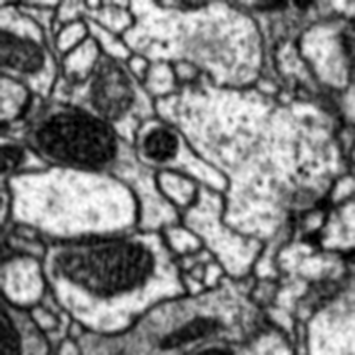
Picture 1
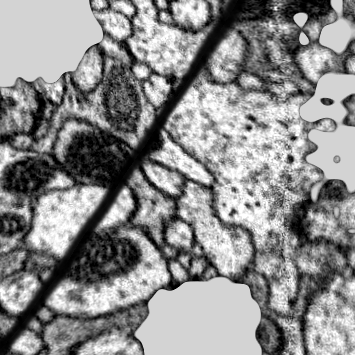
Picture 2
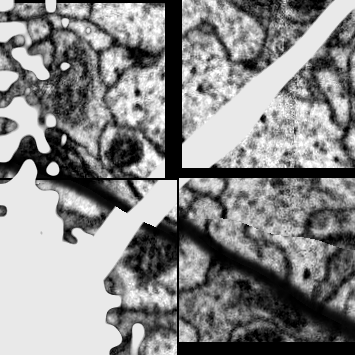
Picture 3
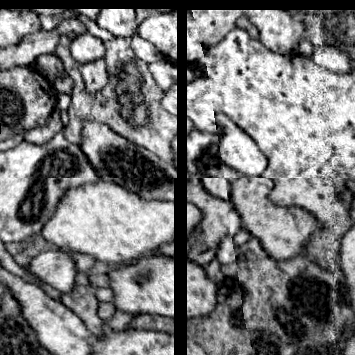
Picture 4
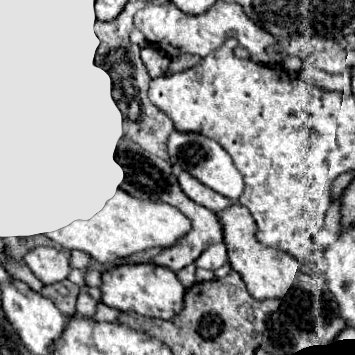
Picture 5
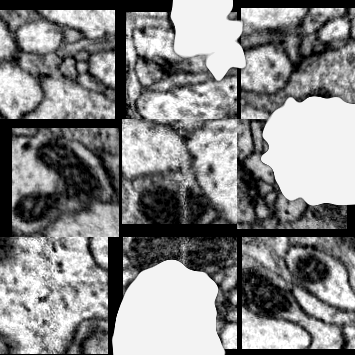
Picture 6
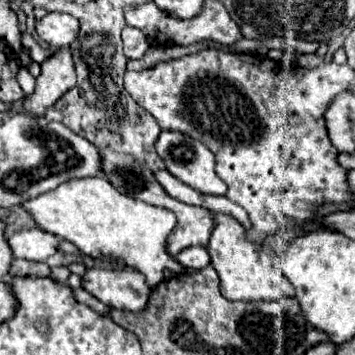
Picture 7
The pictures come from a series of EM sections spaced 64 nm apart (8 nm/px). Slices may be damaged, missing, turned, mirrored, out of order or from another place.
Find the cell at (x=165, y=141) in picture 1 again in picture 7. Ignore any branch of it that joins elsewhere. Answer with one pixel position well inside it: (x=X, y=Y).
(x=186, y=159)

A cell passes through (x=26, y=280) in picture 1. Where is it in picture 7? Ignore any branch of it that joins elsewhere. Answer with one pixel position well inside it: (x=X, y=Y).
(x=31, y=246)

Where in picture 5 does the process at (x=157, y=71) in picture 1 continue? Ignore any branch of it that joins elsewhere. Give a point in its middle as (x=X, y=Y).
(x=156, y=63)

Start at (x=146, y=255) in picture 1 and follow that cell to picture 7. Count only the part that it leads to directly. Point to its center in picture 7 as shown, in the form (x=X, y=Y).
(x=120, y=289)

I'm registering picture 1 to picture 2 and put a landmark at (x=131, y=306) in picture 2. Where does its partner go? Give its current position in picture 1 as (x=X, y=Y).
(x=139, y=320)

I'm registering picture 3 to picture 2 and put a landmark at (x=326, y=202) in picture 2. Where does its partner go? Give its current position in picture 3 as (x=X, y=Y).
(x=336, y=207)

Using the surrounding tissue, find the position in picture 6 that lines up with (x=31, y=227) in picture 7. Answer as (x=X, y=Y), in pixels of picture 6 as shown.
(x=42, y=16)

